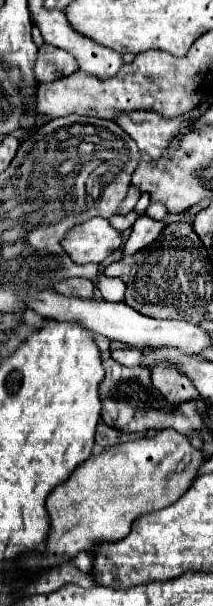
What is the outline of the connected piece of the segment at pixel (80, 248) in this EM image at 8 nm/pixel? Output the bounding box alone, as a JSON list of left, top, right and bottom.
[62,217,122,263]

